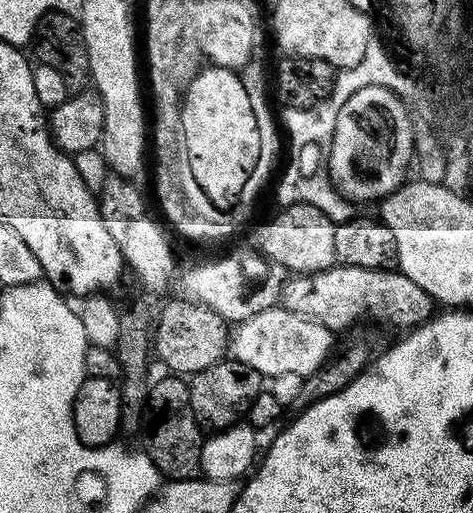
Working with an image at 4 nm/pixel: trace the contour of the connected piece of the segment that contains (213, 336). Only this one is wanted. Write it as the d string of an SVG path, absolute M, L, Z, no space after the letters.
M180 301L171 302L163 311L158 311L153 326L153 354L168 366L172 375L190 376L209 368L228 353L229 326L221 315L202 303Z

